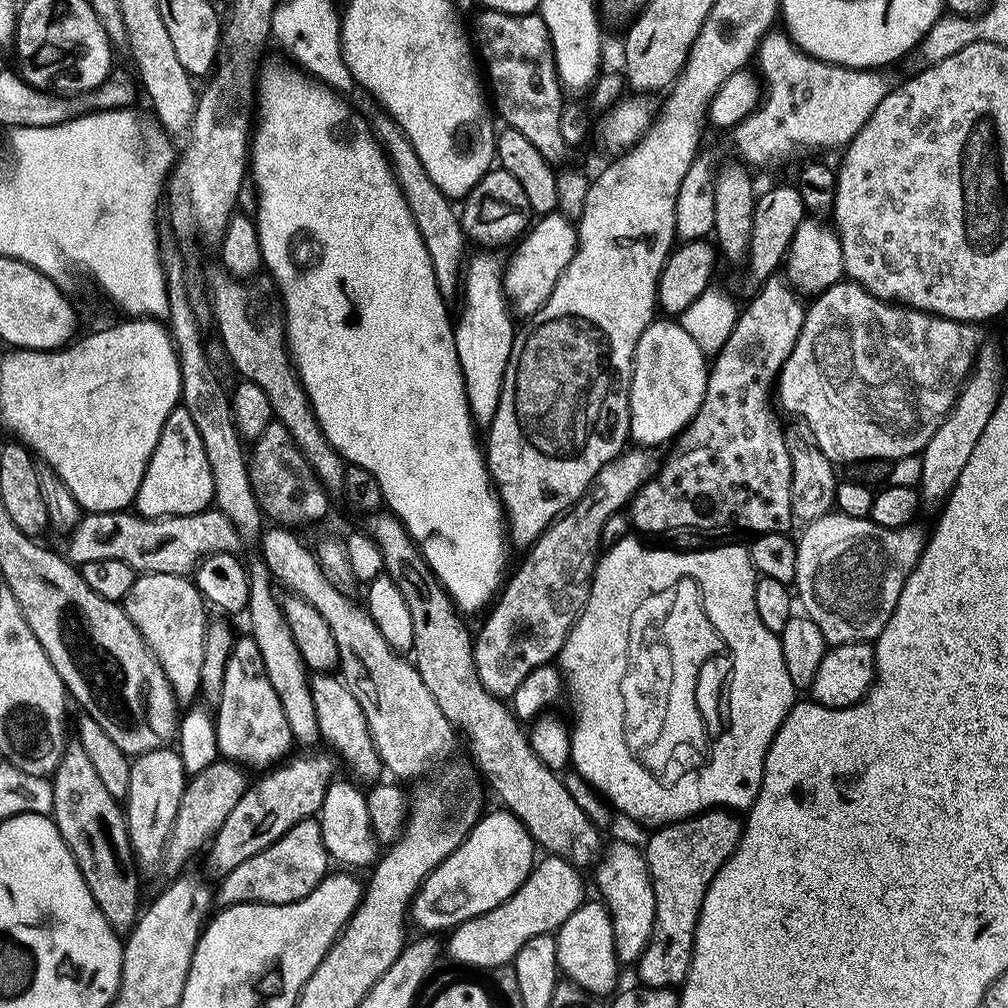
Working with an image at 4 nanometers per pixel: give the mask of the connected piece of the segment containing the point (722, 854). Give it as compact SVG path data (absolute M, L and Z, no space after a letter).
M710 808L706 812L699 812L697 816L689 816L686 820L674 820L670 824L657 827L656 832L648 840L648 845L643 845L642 851L644 854L645 862L648 864L649 874L652 876L654 888L654 902L656 903L656 917L654 918L653 932L649 936L648 945L646 945L644 952L638 961L638 968L640 968L641 985L650 988L668 988L675 989L677 986L683 985L685 978L688 977L688 971L692 965L692 947L694 946L694 938L696 937L696 923L700 917L702 910L702 902L706 898L706 892L710 886L710 882L718 874L718 870L725 864L730 857L736 853L736 847L742 835L742 820L735 811L725 810L723 808Z

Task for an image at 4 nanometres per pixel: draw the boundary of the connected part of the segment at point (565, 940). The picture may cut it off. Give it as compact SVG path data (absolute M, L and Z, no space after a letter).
M588 900L581 904L580 908L557 929L555 938L560 969L569 975L567 977L573 983L599 996L611 995L617 989L620 963L615 954L611 914L603 901Z

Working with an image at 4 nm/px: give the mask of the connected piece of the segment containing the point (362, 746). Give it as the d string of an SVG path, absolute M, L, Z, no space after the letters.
M313 673L309 677L312 704L316 714L319 737L326 740L340 752L343 762L360 778L375 779L382 772L382 765L377 750L369 735L369 728L358 700L349 691L344 682L334 678L334 674Z

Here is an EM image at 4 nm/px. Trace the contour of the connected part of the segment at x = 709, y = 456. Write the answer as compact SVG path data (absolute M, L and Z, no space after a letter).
M777 274L763 281L760 293L749 302L748 305L739 309L736 325L730 331L725 344L714 356L708 370L708 381L704 397L700 403L700 409L693 416L688 427L680 433L675 441L677 452L672 452L663 457L662 463L652 477L647 480L632 496L626 508L626 515L631 527L637 533L640 532L672 532L675 528L724 528L727 524L737 524L745 528L748 534L759 534L761 532L788 532L793 527L792 507L790 506L790 486L792 485L792 463L790 462L790 450L788 449L788 437L785 429L780 429L780 420L776 417L777 409L774 407L774 385L779 377L786 358L790 358L790 350L794 350L794 342L798 342L798 334L804 325L804 313L806 304L801 293L797 292L783 275Z

